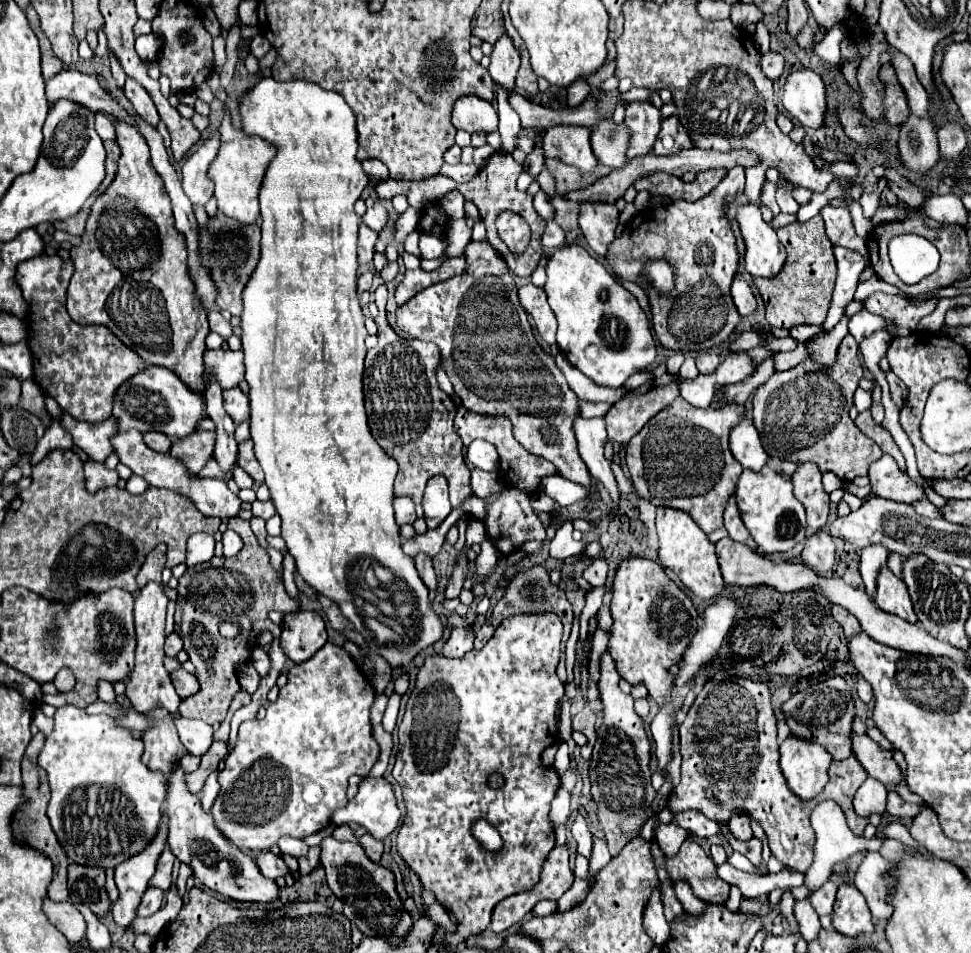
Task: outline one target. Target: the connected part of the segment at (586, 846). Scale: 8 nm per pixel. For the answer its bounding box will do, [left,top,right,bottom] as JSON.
[570,813,592,857]

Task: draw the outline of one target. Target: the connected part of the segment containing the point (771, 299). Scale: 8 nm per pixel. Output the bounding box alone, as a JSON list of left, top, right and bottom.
[754,215,836,329]

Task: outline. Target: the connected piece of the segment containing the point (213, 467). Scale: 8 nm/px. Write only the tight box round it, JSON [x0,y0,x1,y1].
[198,456,238,482]

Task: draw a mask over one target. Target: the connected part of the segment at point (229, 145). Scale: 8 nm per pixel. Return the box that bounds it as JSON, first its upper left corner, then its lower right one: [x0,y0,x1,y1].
[208,108,276,225]

